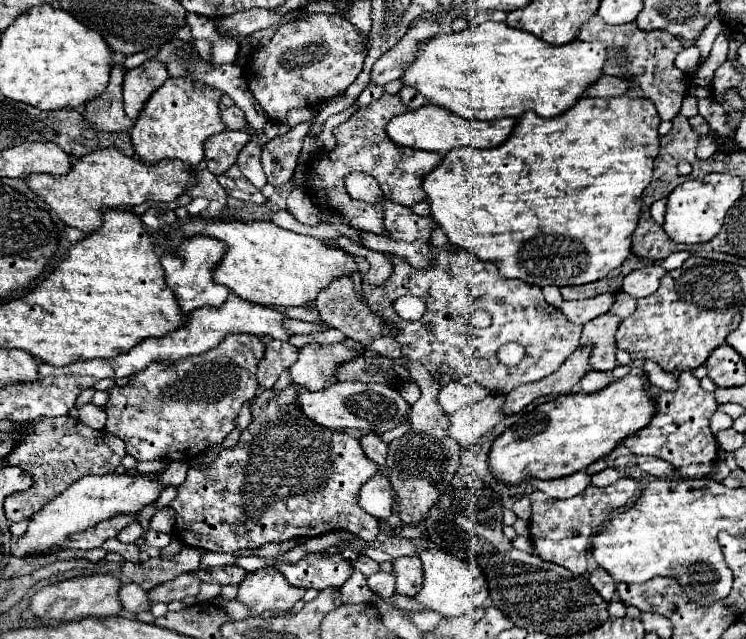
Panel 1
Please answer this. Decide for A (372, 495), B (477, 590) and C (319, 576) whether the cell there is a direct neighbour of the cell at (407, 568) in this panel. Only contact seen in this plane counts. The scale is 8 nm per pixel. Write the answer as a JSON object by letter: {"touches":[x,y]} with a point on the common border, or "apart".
{"A":"apart","B":{"touches":[423,575]},"C":"apart"}

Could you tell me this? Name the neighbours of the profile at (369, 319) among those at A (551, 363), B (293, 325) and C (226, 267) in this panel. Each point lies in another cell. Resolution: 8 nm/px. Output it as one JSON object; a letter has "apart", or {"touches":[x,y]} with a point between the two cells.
{"A":{"touches":[401,351]},"B":{"touches":[327,323]},"C":{"touches":[330,285]}}

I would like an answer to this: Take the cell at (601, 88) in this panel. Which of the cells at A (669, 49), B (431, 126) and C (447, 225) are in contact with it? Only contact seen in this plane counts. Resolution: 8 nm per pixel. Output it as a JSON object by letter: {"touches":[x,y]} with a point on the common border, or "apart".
{"A":{"touches":[622,78]},"B":"apart","C":{"touches":[604,97]}}

